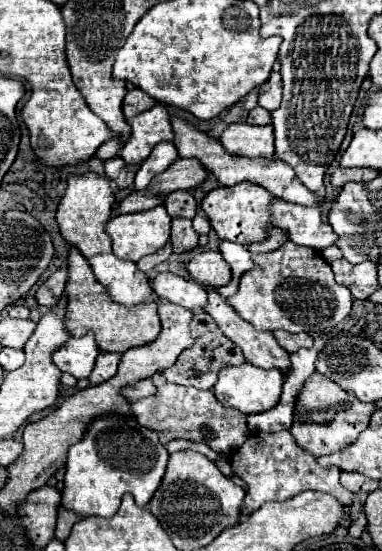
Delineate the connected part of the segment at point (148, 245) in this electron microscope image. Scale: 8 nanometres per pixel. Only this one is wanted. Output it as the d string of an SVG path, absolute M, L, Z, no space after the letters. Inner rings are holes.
M162 205L150 209L150 211L140 211L140 213L128 213L128 215L116 215L108 221L106 225L108 235L112 237L112 249L120 259L126 261L138 261L144 255L156 253L160 247L166 245L170 239L170 217Z

